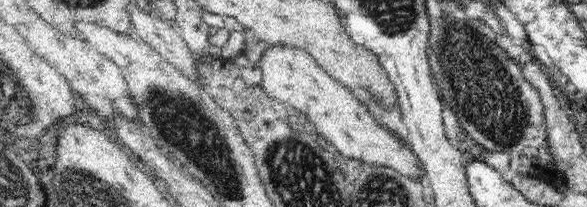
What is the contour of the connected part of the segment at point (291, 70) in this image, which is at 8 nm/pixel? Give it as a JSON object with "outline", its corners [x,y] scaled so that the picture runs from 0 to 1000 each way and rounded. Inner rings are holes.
{"outline":[[[455,222],[445,338],[448,343],[445,415],[451,444],[472,473],[492,531],[516,541],[535,599],[547,667],[557,676],[564,705],[571,705],[571,725],[584,763],[625,802],[663,812],[693,860],[729,894],[721,778],[710,758],[693,671],[683,667],[676,628],[646,585],[617,473],[560,362],[523,246]]]}

